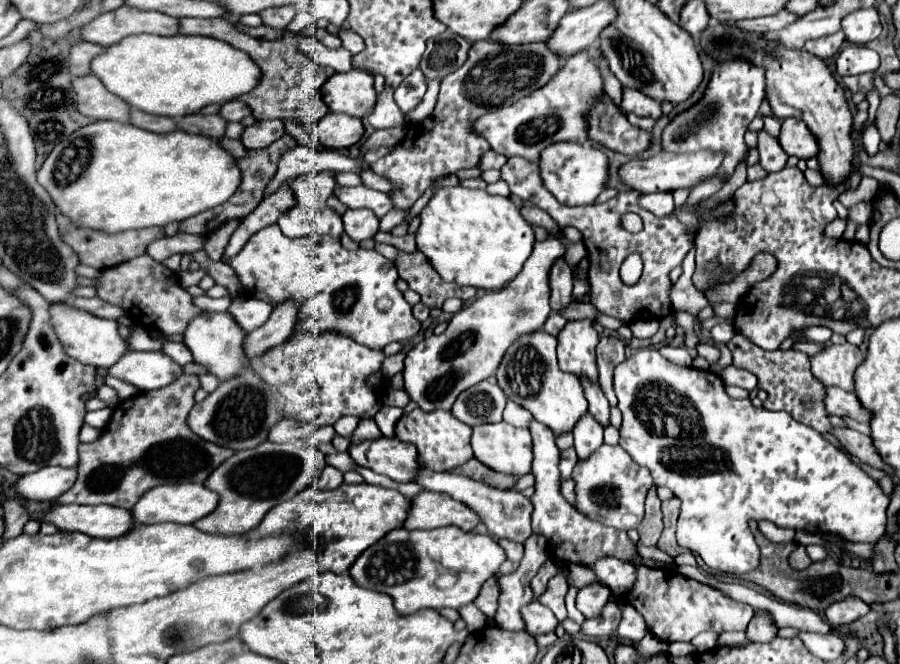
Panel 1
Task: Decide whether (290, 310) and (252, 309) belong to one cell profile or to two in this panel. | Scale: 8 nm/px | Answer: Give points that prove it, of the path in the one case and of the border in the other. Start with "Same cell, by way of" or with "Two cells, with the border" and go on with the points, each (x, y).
Two cells, with the border (247, 333), (252, 332), (252, 330), (256, 330), (256, 328), (260, 328), (260, 326), (263, 326), (268, 321), (268, 318), (272, 315), (274, 304)

